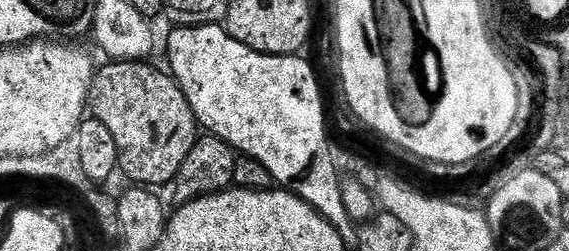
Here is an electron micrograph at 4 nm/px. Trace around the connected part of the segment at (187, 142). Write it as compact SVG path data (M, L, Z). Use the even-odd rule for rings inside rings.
M145 61L104 64L91 76L86 106L113 137L119 150L118 170L124 171L132 184L144 189L159 189L155 187L162 183L174 184L197 138L197 120L182 89L170 74L154 71Z

